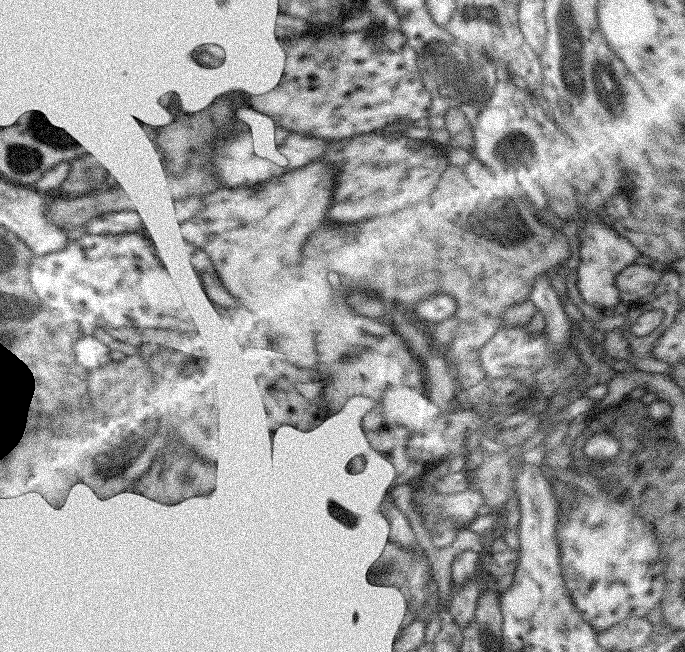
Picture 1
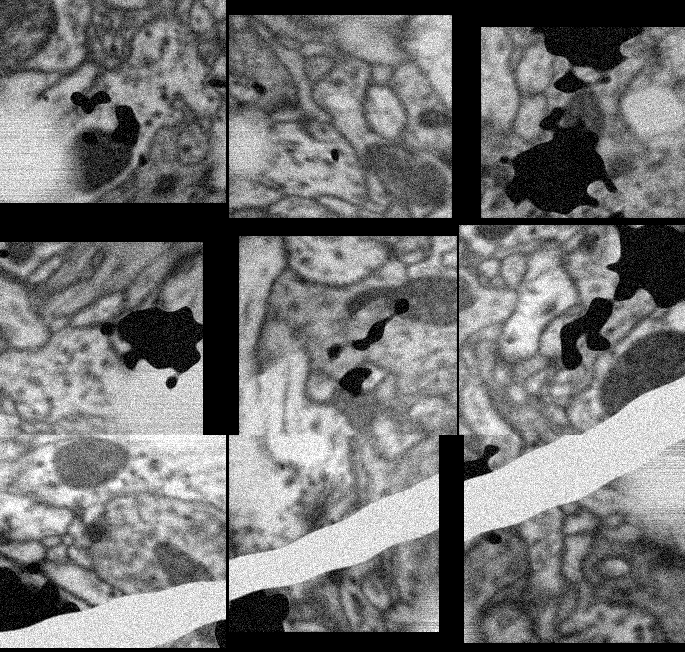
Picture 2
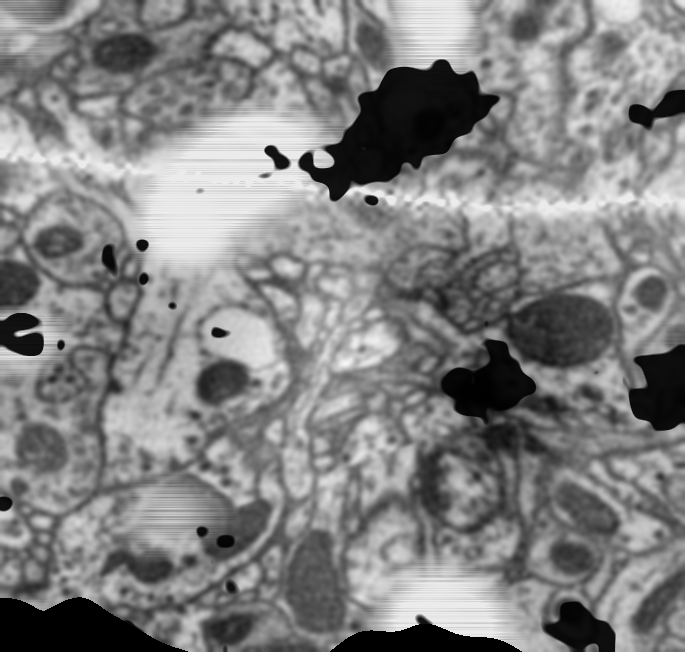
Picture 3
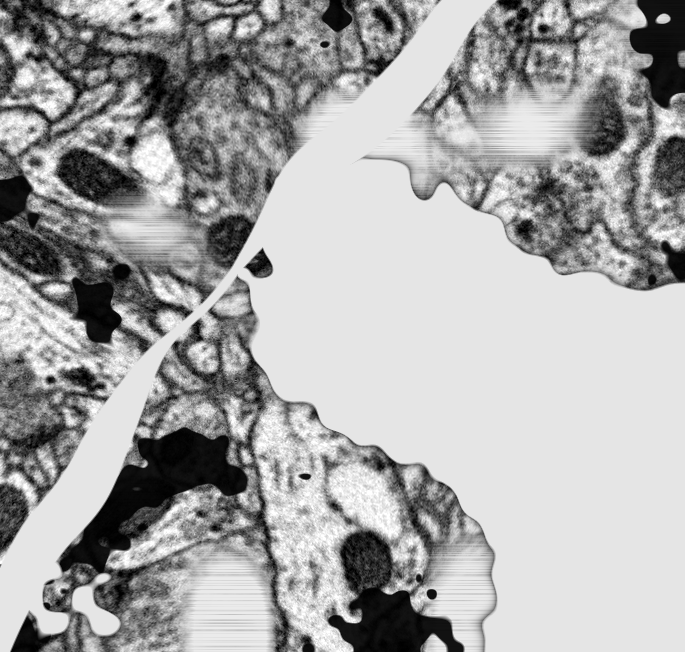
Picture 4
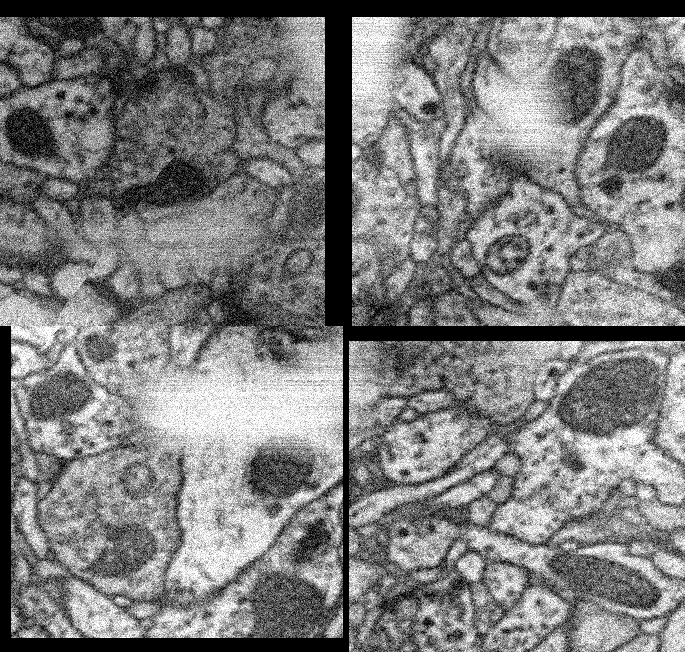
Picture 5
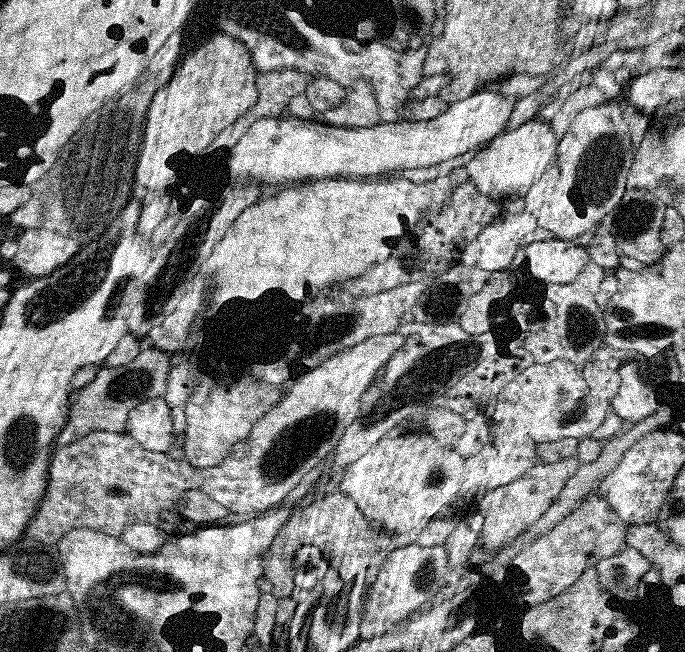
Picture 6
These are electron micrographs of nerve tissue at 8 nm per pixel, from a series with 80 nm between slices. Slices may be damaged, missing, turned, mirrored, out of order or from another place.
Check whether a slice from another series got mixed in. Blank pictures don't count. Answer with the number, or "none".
6

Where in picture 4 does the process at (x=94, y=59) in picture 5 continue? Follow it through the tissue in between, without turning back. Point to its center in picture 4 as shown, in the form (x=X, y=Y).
(x=90, y=100)

